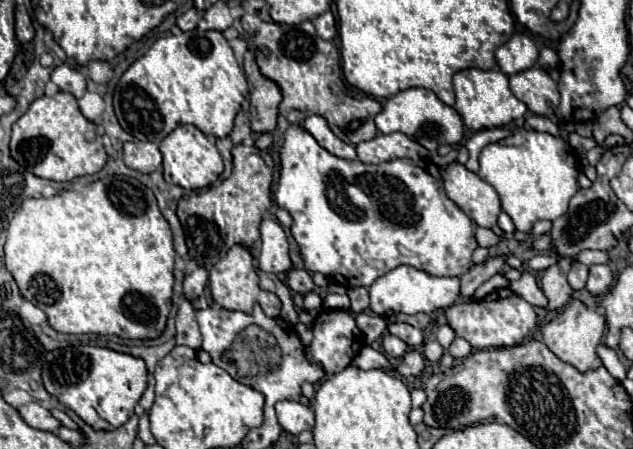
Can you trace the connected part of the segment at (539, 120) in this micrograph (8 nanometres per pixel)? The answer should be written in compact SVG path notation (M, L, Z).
M531 115L531 117L527 119L527 127L535 129L535 131L547 131L547 133L551 133L551 135L559 135L559 127L557 127L551 119L541 117L541 115Z

